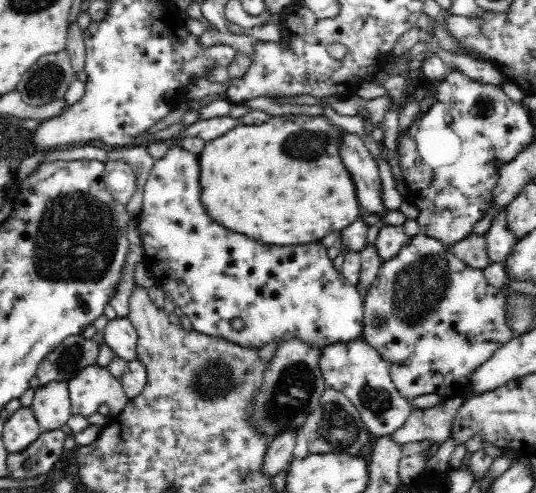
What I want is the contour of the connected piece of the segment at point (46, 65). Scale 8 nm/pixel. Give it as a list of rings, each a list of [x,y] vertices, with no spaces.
[[[66,49],[42,55],[19,79],[16,91],[31,108],[61,100],[76,72]]]

